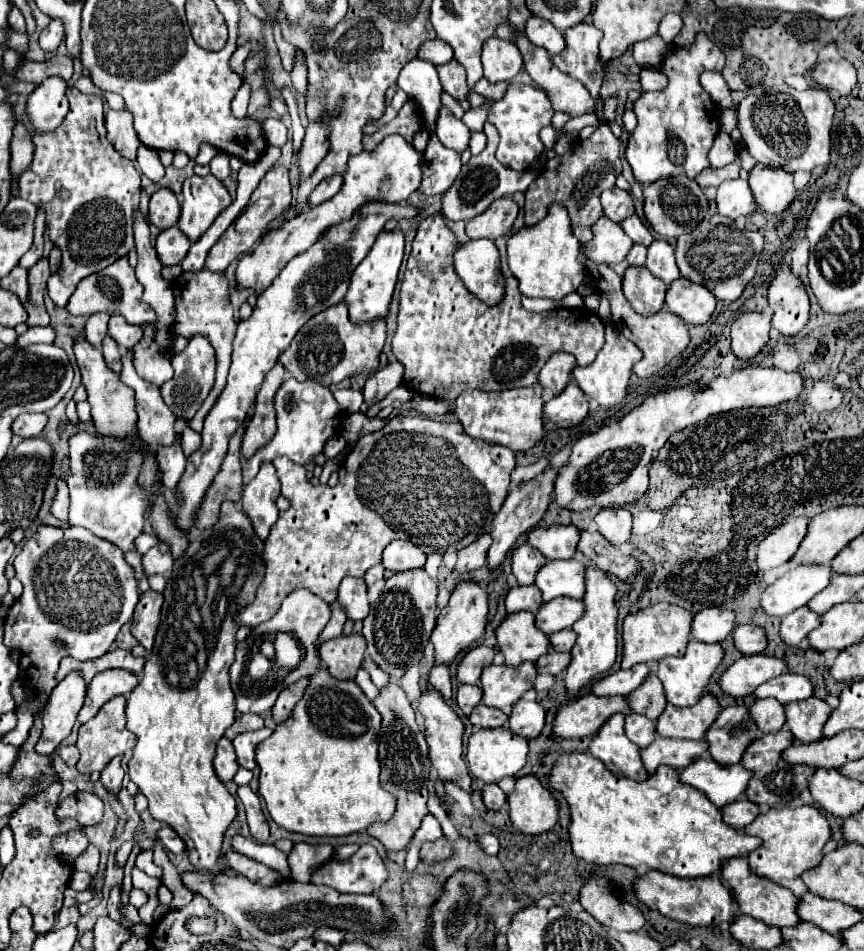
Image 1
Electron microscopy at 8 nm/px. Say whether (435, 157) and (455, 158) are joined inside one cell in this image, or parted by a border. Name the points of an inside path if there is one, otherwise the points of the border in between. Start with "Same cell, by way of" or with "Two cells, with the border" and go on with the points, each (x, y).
Same cell, by way of (445, 153)

